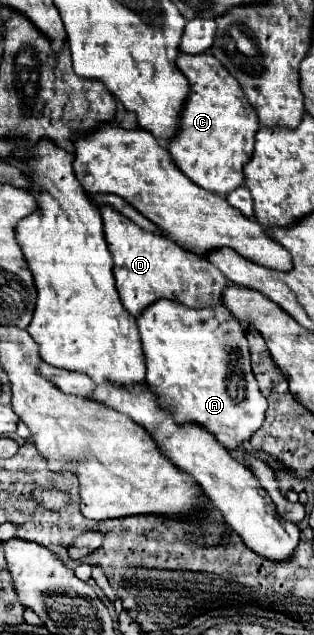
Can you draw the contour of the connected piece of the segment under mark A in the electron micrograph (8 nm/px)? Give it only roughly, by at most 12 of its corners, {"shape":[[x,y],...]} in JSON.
{"shape":[[222,304],[136,316],[146,382],[228,450],[268,408]]}

